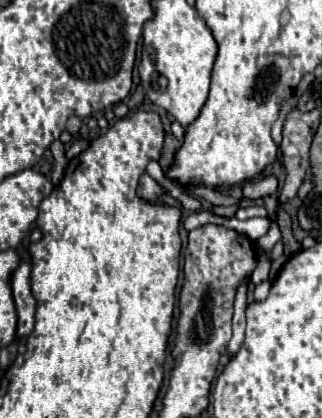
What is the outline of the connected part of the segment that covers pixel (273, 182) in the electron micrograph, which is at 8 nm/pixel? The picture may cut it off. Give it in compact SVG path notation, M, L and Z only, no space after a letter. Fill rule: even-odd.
M263 175L243 185L243 197L249 197L249 199L259 199L263 195L275 195L275 191L277 191L277 179L273 175Z

